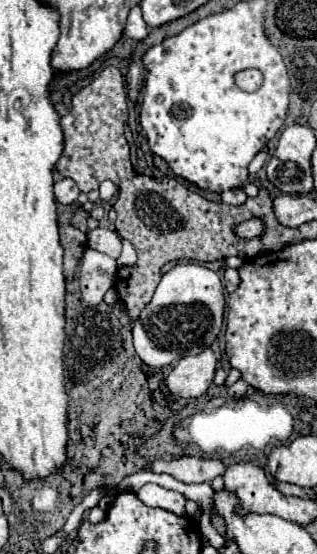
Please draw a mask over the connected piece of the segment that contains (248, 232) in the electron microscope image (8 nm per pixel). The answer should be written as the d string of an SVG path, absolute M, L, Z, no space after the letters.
M250 218L250 220L244 220L240 224L234 226L234 234L238 238L244 238L244 240L250 240L250 238L262 238L264 234L264 222L260 218Z

